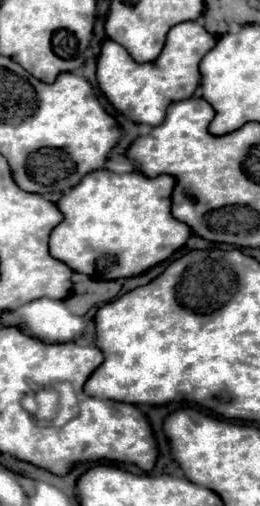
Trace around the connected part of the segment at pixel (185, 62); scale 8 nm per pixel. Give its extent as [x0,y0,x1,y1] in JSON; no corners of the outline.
[97,20,217,126]

